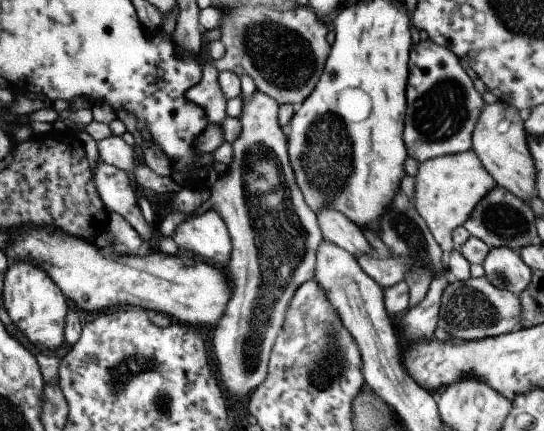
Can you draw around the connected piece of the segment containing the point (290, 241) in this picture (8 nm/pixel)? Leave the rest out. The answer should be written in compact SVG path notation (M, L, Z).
M256 89L256 92L242 105L237 106L237 119L240 121L240 135L232 143L232 162L226 172L210 189L209 199L199 207L195 214L185 215L174 210L157 220L155 226L162 237L173 235L178 226L192 216L201 215L211 208L220 211L227 222L234 245L232 258L226 272L231 275L233 295L225 315L220 319L212 339L214 355L221 370L222 381L227 393L235 397L240 406L247 397L251 399L251 391L268 378L268 367L272 357L276 339L284 329L289 306L304 283L315 279L316 263L320 245L325 241L324 231L320 226L317 213L310 207L297 183L292 160L288 152L288 134L279 125L279 102L270 95Z

